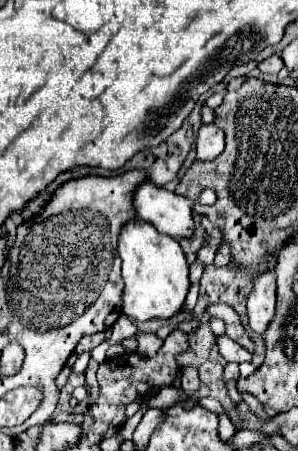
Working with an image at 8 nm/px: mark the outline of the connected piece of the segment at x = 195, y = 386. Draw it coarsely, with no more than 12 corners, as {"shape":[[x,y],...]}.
{"shape":[[182,367],[182,391],[194,397],[200,389],[198,371]]}

